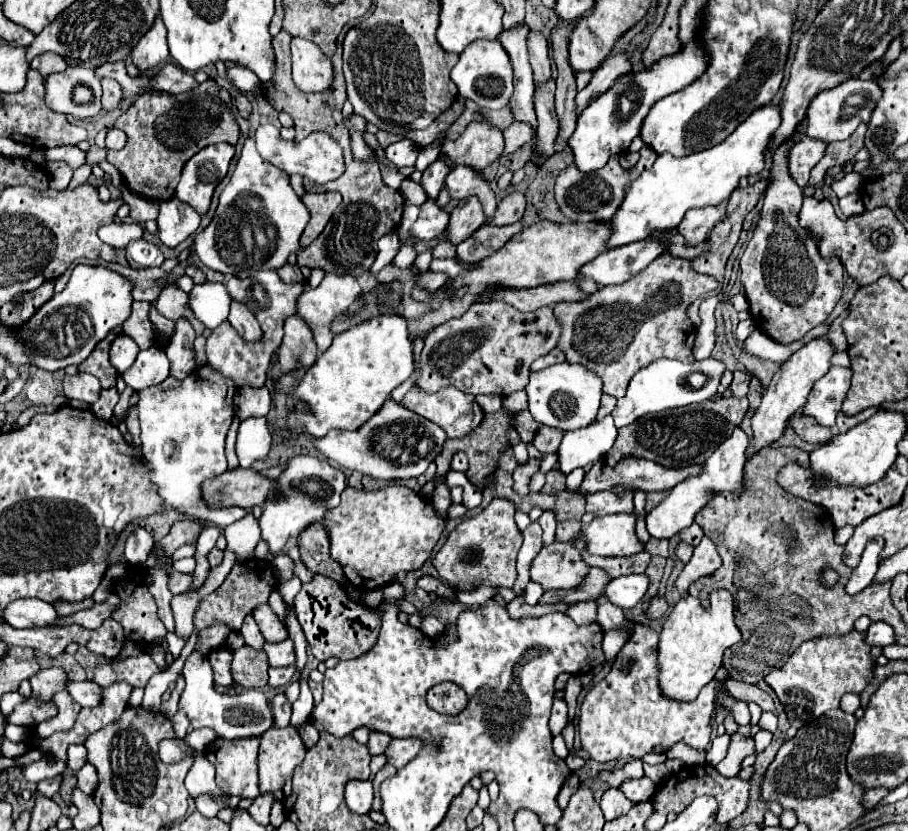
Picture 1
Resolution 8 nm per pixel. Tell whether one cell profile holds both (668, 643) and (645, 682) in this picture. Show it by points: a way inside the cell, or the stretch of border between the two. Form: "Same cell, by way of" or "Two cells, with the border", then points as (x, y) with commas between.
Two cells, with the border (659, 633), (656, 649), (656, 667), (659, 669), (659, 673), (656, 675), (656, 681), (661, 694), (669, 700), (692, 702), (708, 684)

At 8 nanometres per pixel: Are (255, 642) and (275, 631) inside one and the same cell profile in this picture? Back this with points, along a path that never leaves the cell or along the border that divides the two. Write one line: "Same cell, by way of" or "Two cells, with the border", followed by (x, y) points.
Two cells, with the border (251, 613), (252, 619), (257, 623), (266, 641)

